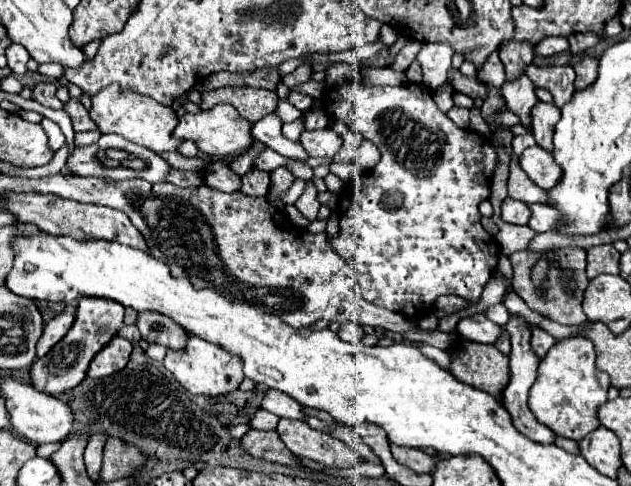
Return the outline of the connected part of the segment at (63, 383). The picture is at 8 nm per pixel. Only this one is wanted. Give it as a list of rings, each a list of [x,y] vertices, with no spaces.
[[[82,297],[78,303],[78,313],[72,329],[68,335],[52,347],[52,351],[32,363],[30,369],[30,381],[34,389],[40,389],[44,393],[56,395],[56,393],[68,393],[76,385],[80,385],[86,377],[88,365],[92,357],[118,333],[122,327],[122,317],[124,317],[124,305],[100,297]]]

